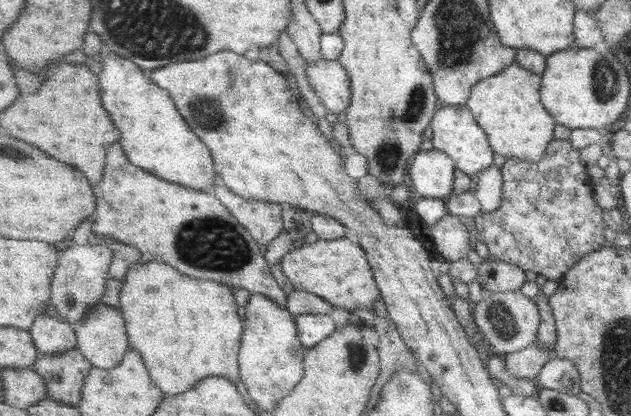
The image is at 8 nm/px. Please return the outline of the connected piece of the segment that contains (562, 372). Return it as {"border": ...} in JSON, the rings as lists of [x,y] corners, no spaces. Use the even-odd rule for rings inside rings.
{"border":[[[564,358],[549,359],[540,370],[535,383],[540,388],[549,388],[565,394],[577,395],[581,392],[577,367]]]}

